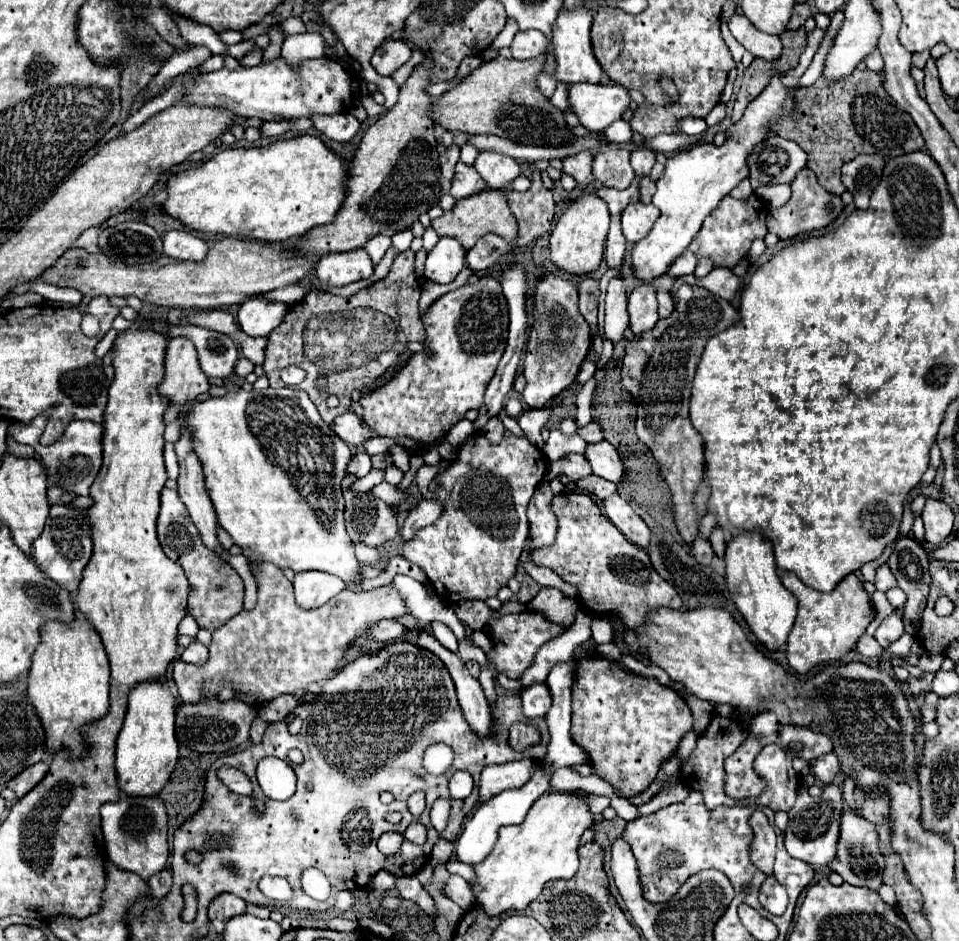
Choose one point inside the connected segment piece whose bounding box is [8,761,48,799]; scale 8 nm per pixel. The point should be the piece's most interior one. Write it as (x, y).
(29, 778)

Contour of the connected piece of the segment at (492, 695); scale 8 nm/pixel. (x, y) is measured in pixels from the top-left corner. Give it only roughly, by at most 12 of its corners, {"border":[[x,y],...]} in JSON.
{"border":[[481,668],[479,681],[486,699],[492,703],[496,699],[494,672]]}

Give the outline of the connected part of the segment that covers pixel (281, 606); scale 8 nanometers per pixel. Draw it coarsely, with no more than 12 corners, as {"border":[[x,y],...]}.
{"border":[[276,565],[258,603],[174,663],[184,703],[260,707],[336,673],[368,625],[408,613],[394,585],[304,611]]}

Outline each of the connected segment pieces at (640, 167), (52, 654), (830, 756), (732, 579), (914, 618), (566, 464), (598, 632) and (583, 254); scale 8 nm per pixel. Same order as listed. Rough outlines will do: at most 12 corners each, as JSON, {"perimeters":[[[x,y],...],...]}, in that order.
{"perimeters":[[[646,147],[632,151],[630,163],[638,177],[646,177],[656,163]],[[84,617],[46,621],[28,699],[46,753],[84,755],[110,707],[108,655]],[[834,753],[818,757],[812,773],[822,783],[830,783],[840,771]],[[760,533],[730,539],[726,583],[766,649],[794,625],[796,597],[780,583]],[[900,537],[888,565],[908,595],[904,627],[918,637],[930,593],[928,553]],[[564,455],[550,461],[546,479],[566,475],[578,481],[592,469],[582,455]],[[607,615],[596,616],[591,625],[596,643],[612,641],[612,625]],[[584,191],[550,235],[550,261],[594,273],[610,225],[606,203]]]}

